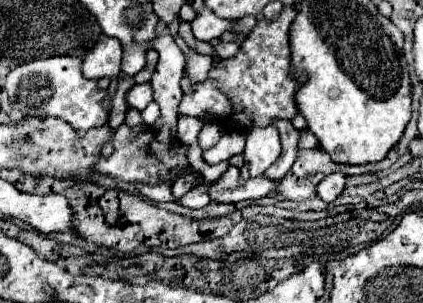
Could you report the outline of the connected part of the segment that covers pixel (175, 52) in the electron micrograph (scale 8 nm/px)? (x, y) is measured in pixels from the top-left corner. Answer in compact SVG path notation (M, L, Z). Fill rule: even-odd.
M170 34L154 38L150 42L150 50L156 50L161 56L150 80L154 88L154 100L162 110L162 116L154 124L154 130L158 132L158 136L162 136L164 142L168 142L176 138L176 104L182 99L180 78L183 76L185 58Z

